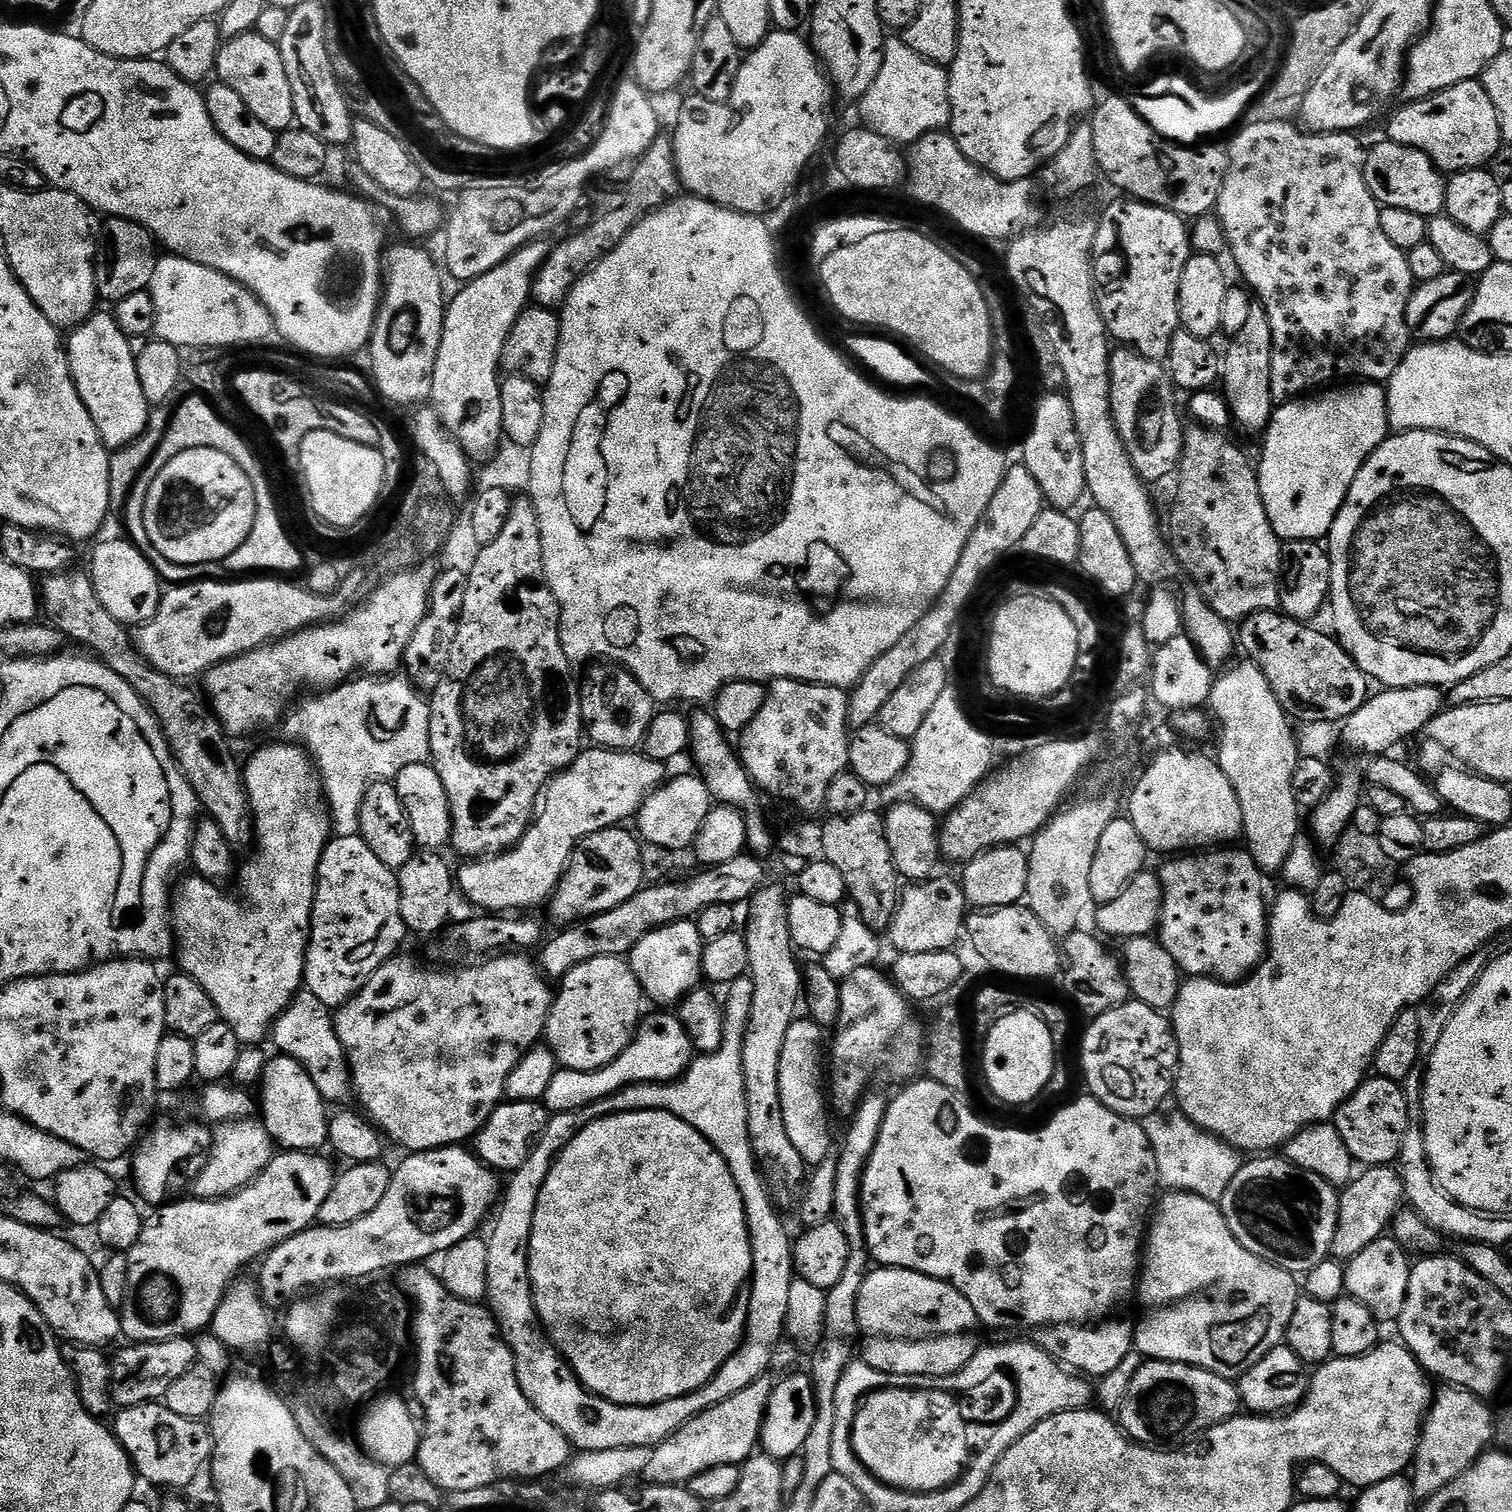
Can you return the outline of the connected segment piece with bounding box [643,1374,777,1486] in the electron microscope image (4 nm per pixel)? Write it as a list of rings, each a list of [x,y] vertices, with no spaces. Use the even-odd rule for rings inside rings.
[[[765,1374],[758,1378],[746,1390],[738,1390],[734,1398],[718,1402],[710,1410],[690,1418],[669,1440],[664,1440],[652,1449],[652,1457],[646,1466],[643,1479],[648,1484],[687,1485],[698,1474],[723,1464],[743,1465],[757,1451],[760,1443],[760,1430],[764,1425],[764,1416],[768,1413],[768,1403],[777,1381]]]

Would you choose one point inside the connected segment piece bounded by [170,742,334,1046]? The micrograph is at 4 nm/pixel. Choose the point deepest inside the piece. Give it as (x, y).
(246, 949)

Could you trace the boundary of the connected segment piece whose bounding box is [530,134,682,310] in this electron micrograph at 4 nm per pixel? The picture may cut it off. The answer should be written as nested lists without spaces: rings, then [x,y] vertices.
[[[667,135],[657,136],[650,150],[646,150],[640,159],[631,165],[630,171],[632,177],[629,178],[628,185],[617,196],[609,198],[604,213],[585,232],[568,237],[557,248],[553,247],[549,251],[544,265],[540,267],[532,283],[530,300],[535,307],[553,310],[563,308],[568,301],[570,290],[574,290],[577,282],[602,258],[606,258],[606,254],[610,254],[610,250],[614,250],[614,246],[618,246],[618,242],[622,242],[622,238],[626,238],[630,230],[634,230],[639,220],[681,195],[682,185],[676,172],[674,150]]]

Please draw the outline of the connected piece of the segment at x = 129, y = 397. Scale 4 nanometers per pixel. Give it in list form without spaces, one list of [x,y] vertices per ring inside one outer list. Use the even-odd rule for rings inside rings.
[[[103,310],[89,316],[79,328],[71,329],[69,336],[66,351],[72,381],[86,410],[90,410],[90,418],[94,418],[94,426],[98,426],[105,448],[126,447],[146,430],[150,411],[146,394],[142,394],[142,382],[138,382],[131,339],[119,329],[114,316]]]

